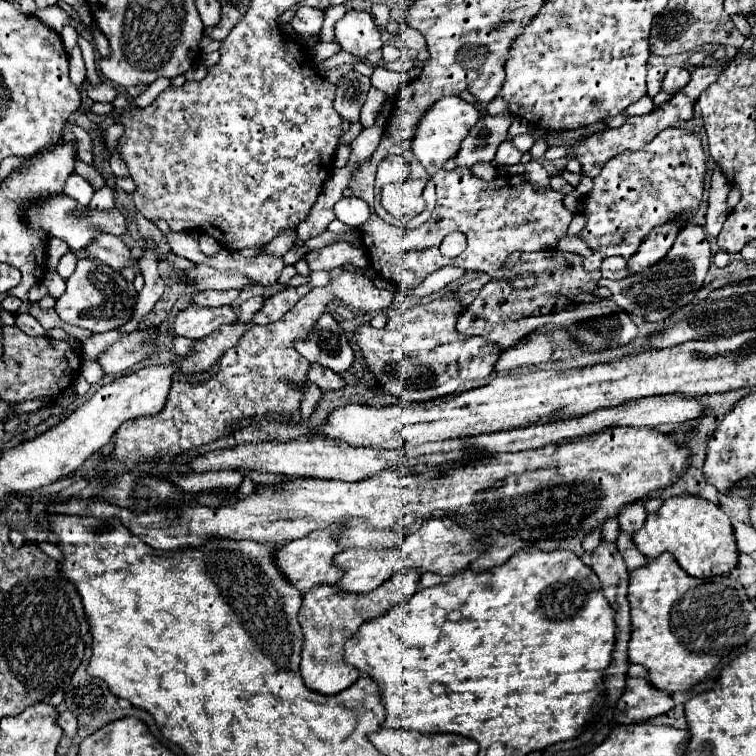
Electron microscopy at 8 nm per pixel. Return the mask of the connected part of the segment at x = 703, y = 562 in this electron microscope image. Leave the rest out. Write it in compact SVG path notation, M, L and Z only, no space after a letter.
M681 495L681 497L671 497L667 499L661 509L657 513L647 515L647 521L643 525L643 529L639 529L633 535L633 541L637 545L637 549L645 555L645 557L659 557L661 553L671 553L677 563L681 565L681 569L685 573L689 573L691 577L715 577L715 575L729 575L735 567L737 567L737 545L735 545L735 535L733 535L733 527L731 527L731 519L727 513L721 511L719 505L701 499L701 497L691 497L691 495Z

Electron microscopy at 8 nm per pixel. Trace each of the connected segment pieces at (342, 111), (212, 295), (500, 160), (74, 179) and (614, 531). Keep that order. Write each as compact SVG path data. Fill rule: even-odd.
M349 73L345 75L339 85L337 85L337 95L335 95L335 111L349 123L359 121L361 107L365 103L367 91L371 87L371 81L363 77L361 73Z
M229 289L229 291L201 291L193 297L193 301L201 307L223 307L229 305L231 301L235 301L239 297L241 291L237 289Z
M507 139L507 141L503 141L501 147L497 149L495 163L497 163L497 165L515 165L515 163L521 161L521 157L523 157L523 153L511 143L511 139Z
M73 173L73 175L67 179L63 193L69 195L69 197L73 197L75 201L79 201L81 205L89 205L91 197L93 197L93 187L91 187L83 177L79 177L77 173Z
M617 519L605 521L605 525L601 527L601 539L609 541L609 543L615 543L617 537L619 537L619 523L617 523Z

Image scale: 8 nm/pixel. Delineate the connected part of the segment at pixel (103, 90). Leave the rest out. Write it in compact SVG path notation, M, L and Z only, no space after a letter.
M99 83L99 85L87 85L85 87L87 95L91 101L103 101L103 103L111 103L115 97L117 97L117 89L113 85L105 85L105 83Z

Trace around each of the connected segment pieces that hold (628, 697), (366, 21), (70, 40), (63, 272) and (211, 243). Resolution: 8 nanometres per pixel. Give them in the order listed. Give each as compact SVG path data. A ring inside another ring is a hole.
M627 679L625 693L615 707L613 719L617 723L641 723L669 709L673 709L671 695L645 683L645 679Z
M347 11L335 25L335 39L343 51L355 57L365 57L369 51L381 49L379 29L365 11Z
M63 27L61 31L61 39L63 39L63 45L67 49L67 53L73 49L73 45L77 45L77 39L79 39L79 33L73 29L73 27Z
M67 251L67 253L61 257L59 265L57 265L57 273L59 273L63 279L67 279L67 277L75 271L75 263L77 263L75 253L73 253L73 251Z
M199 235L199 243L201 243L201 251L207 255L207 257L215 257L219 253L219 243L209 237L209 235Z

